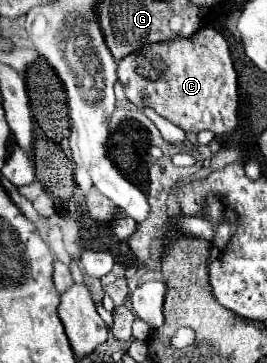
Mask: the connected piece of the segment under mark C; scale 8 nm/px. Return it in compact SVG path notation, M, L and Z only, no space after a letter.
M200 27L192 37L178 37L170 43L144 45L118 63L118 81L124 87L126 99L138 107L152 107L160 117L172 121L186 133L212 131L216 135L232 133L238 127L238 79L226 39L212 27Z

